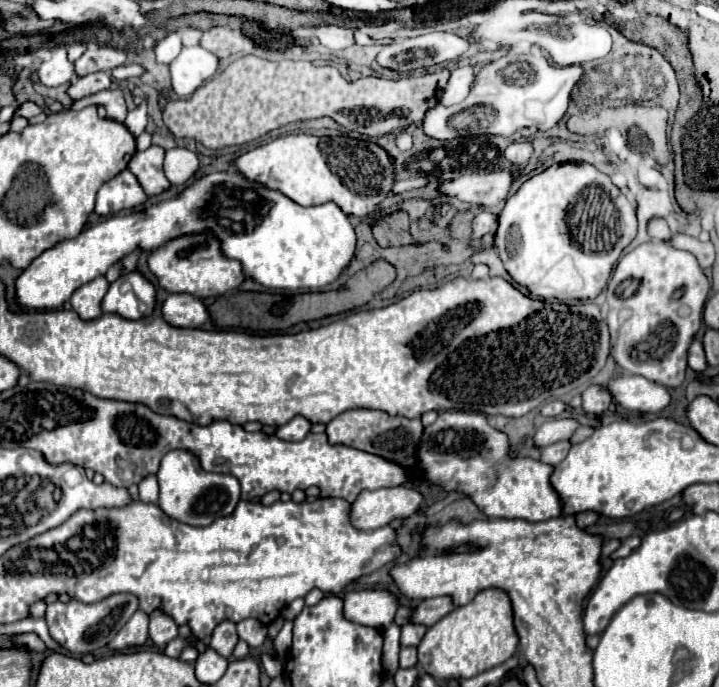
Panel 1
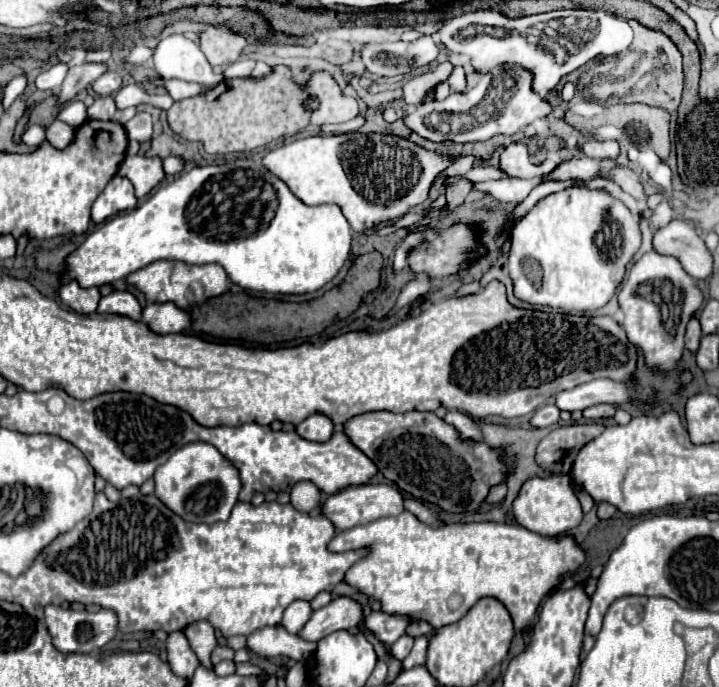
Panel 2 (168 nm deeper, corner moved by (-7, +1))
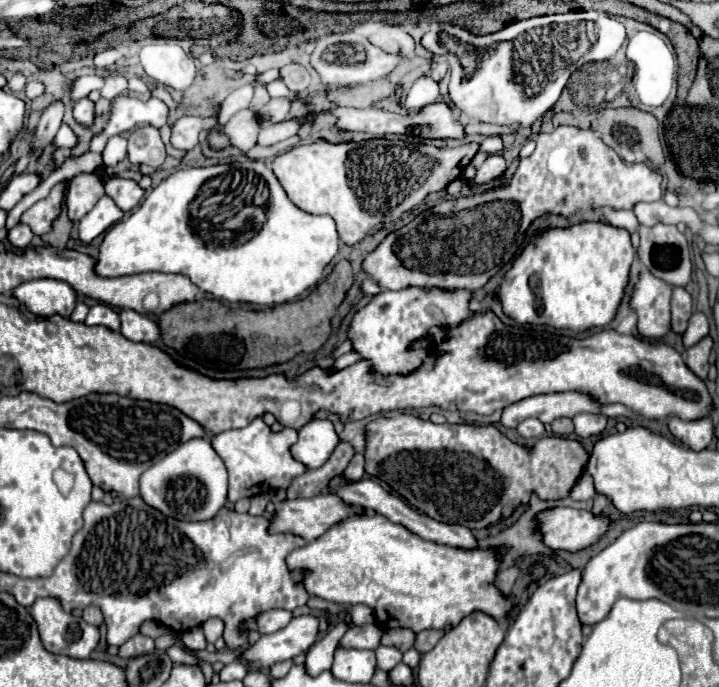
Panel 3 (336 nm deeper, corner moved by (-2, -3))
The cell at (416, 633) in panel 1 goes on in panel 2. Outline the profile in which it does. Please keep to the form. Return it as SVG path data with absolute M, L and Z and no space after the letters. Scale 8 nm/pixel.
M400 636L392 646L390 646L390 650L392 650L392 656L394 658L398 658L398 660L404 660L404 656L408 656L408 652L412 650L412 644L414 644L414 638L410 638L410 636Z

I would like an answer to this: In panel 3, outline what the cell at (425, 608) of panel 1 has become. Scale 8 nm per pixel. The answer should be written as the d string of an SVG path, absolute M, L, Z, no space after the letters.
M365 624L365 626L351 626L339 644L345 648L375 650L379 648L379 640L381 640L381 628L377 624Z

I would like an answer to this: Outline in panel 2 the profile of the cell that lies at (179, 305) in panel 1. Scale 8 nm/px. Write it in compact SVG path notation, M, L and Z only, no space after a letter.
M154 302L142 308L140 318L156 334L174 334L188 330L188 312L180 310L176 304Z

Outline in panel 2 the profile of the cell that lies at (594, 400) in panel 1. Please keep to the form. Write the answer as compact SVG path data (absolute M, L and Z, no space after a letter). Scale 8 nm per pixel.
M596 404L596 406L586 408L582 414L586 420L602 420L602 418L612 418L614 412L616 412L616 408L610 404Z

